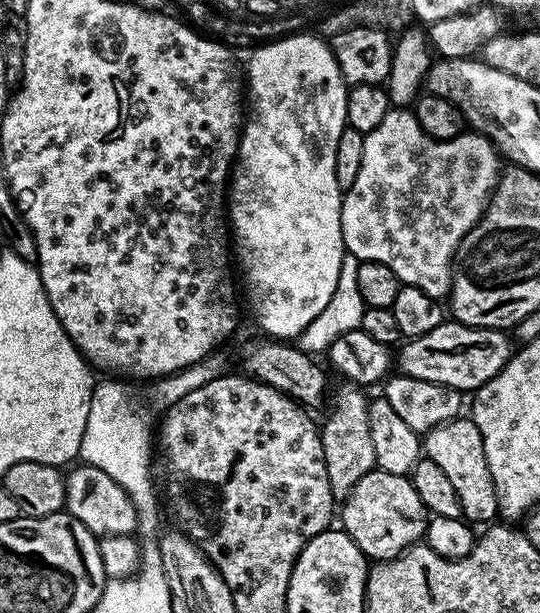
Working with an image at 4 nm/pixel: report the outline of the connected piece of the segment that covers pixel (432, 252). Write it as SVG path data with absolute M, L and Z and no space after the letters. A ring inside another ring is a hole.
M390 110L387 118L375 126L375 130L365 133L363 142L363 163L359 166L359 175L355 178L355 186L344 189L341 198L341 229L343 230L343 242L348 255L356 256L358 261L374 260L383 262L383 266L391 266L395 274L400 278L402 285L423 290L431 298L441 300L448 297L449 287L453 285L453 256L457 253L457 247L462 238L472 230L479 222L479 218L485 213L485 205L489 203L489 197L493 187L497 185L497 177L503 168L503 160L493 143L479 132L466 130L461 135L450 140L436 140L431 138L419 126L416 115L409 110Z

